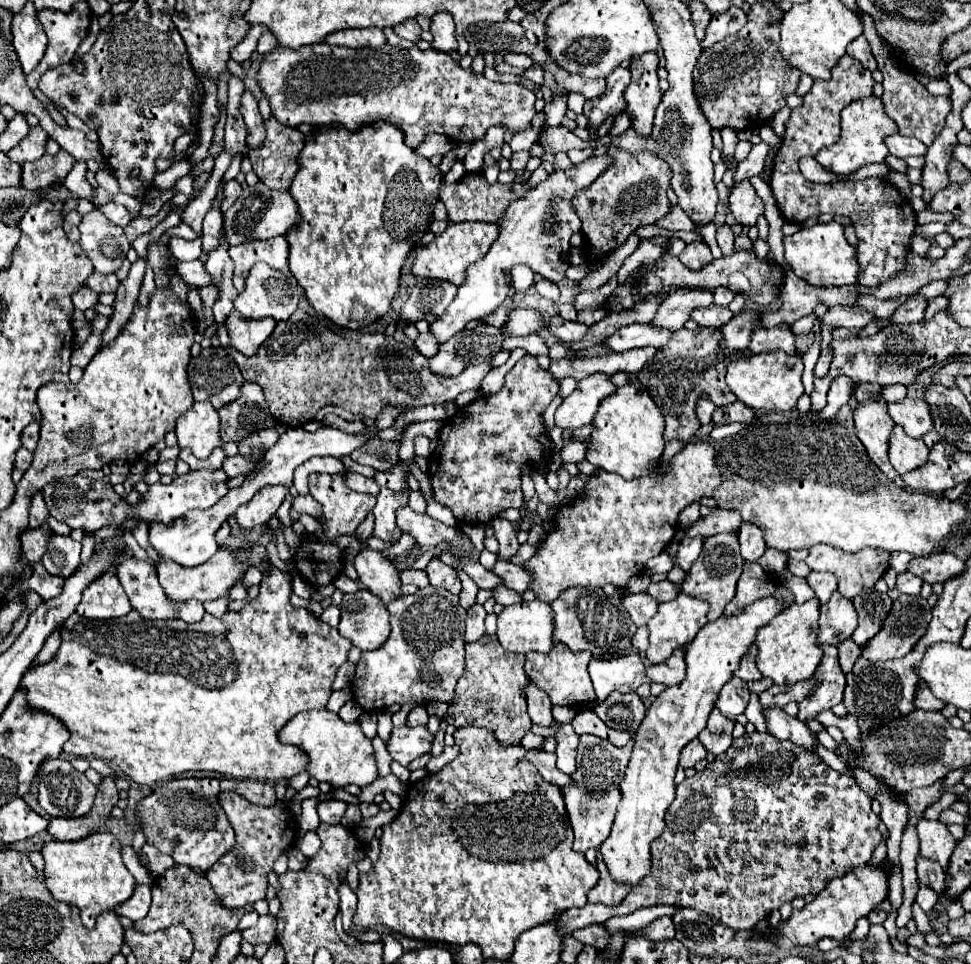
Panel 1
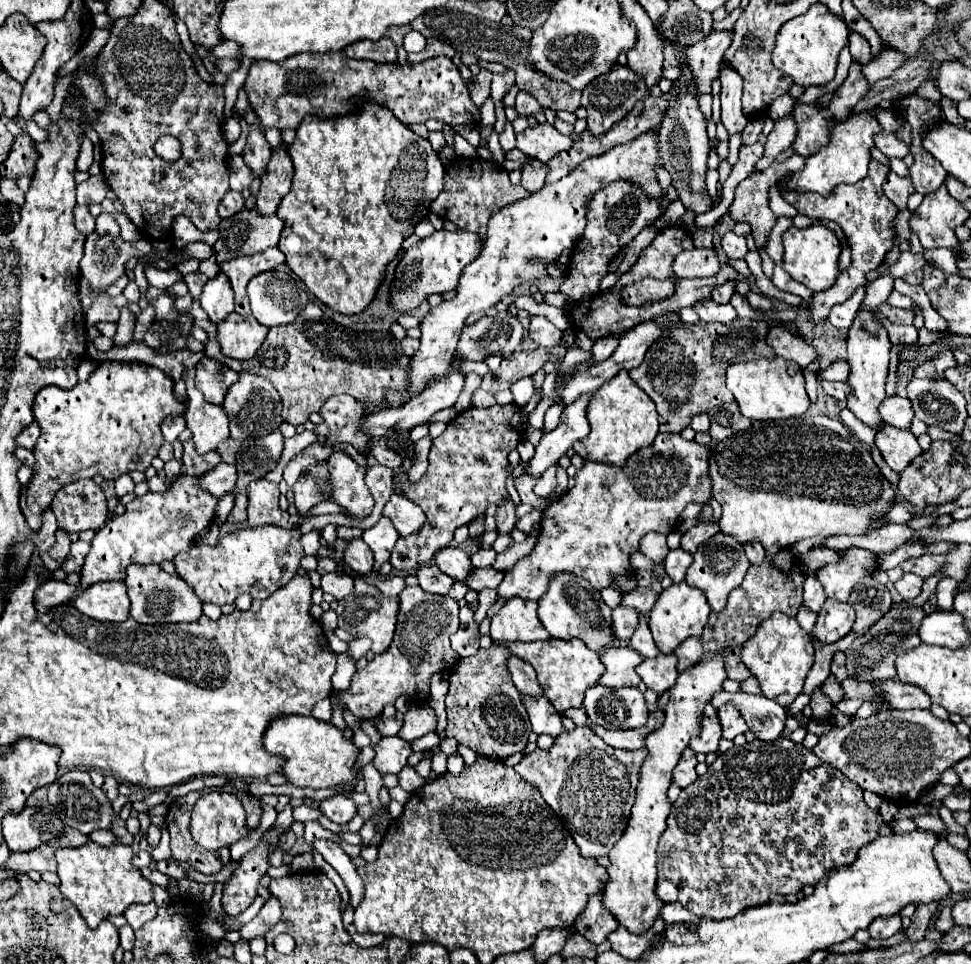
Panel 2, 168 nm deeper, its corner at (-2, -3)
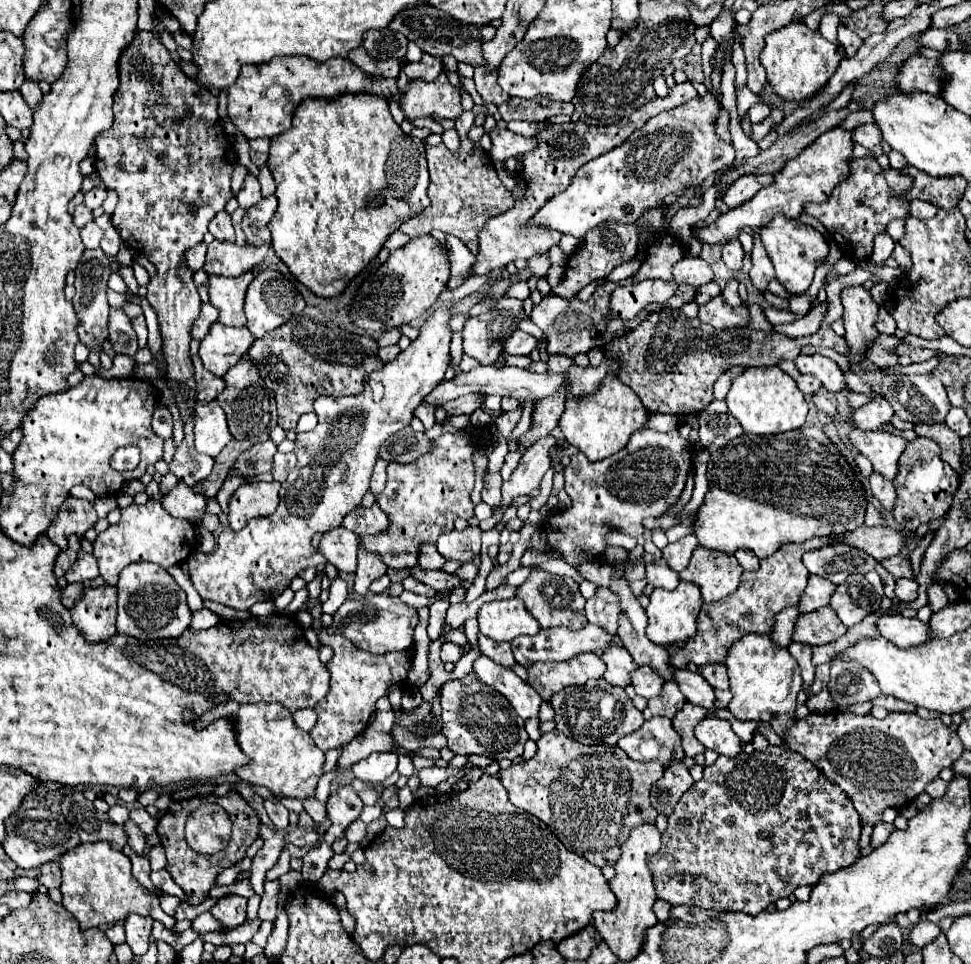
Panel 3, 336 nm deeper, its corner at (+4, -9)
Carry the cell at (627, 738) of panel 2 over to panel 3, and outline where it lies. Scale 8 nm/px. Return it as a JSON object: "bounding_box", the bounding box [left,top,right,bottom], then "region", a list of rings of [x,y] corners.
{"bounding_box":[618,718,684,768],"region":[[[650,718],[642,724],[640,730],[626,734],[618,740],[618,746],[638,762],[658,760],[664,768],[668,768],[674,760],[684,758],[684,750],[680,746],[680,736],[674,732],[672,722],[668,718]]]}

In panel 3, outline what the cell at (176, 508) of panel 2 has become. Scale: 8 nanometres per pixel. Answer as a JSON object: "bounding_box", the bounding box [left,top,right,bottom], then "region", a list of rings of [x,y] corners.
{"bounding_box":[94,500,196,586],"region":[[[148,500],[144,506],[132,504],[124,508],[120,522],[116,526],[108,526],[108,530],[98,534],[94,542],[94,556],[100,566],[100,576],[106,580],[106,584],[116,586],[122,568],[126,568],[128,564],[148,560],[162,568],[170,568],[172,564],[186,560],[196,550],[194,546],[194,524],[186,524],[184,520],[174,520],[172,516],[166,516],[166,510],[160,502]]]}

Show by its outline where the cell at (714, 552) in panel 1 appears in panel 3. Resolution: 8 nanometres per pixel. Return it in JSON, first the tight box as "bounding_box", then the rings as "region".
{"bounding_box":[680,546,742,604],"region":[[[698,546],[690,558],[690,564],[680,572],[680,578],[698,584],[704,602],[710,604],[734,592],[740,584],[740,574],[742,566],[736,556]]]}

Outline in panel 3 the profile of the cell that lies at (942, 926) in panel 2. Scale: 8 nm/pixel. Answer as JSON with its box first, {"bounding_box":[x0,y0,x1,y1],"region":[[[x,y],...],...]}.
{"bounding_box":[908,920,940,948],"region":[[[920,920],[908,934],[908,944],[916,946],[916,948],[924,948],[926,944],[930,944],[936,936],[940,934],[938,924],[932,924],[928,920]]]}

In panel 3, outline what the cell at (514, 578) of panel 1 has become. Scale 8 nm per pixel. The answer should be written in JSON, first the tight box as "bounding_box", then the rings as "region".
{"bounding_box":[408,566,470,590],"region":[[[412,566],[412,568],[408,568],[408,574],[434,590],[444,590],[444,588],[452,590],[456,586],[464,586],[464,588],[470,586],[470,582],[462,582],[454,574],[444,574],[440,570],[422,570],[418,566]]]}

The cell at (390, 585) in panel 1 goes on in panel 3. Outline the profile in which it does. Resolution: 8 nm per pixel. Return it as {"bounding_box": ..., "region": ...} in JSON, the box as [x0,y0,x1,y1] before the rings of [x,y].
{"bounding_box":[318,526,358,572],"region":[[[342,526],[326,532],[318,544],[318,550],[340,572],[354,572],[358,564],[358,536]]]}

